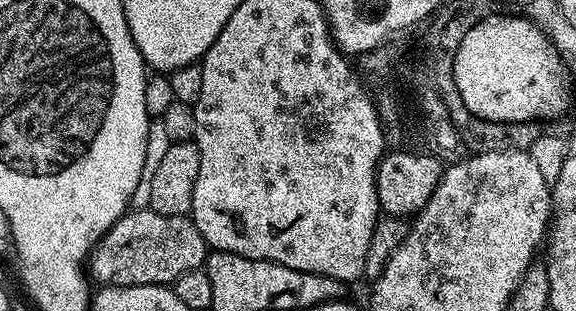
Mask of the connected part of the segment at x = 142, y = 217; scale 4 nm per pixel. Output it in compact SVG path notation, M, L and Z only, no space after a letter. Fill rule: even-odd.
M150 209L135 210L128 210L121 216L91 249L89 275L94 282L96 279L96 284L117 287L173 285L181 273L200 270L206 264L209 248L191 218L185 215L165 217Z

